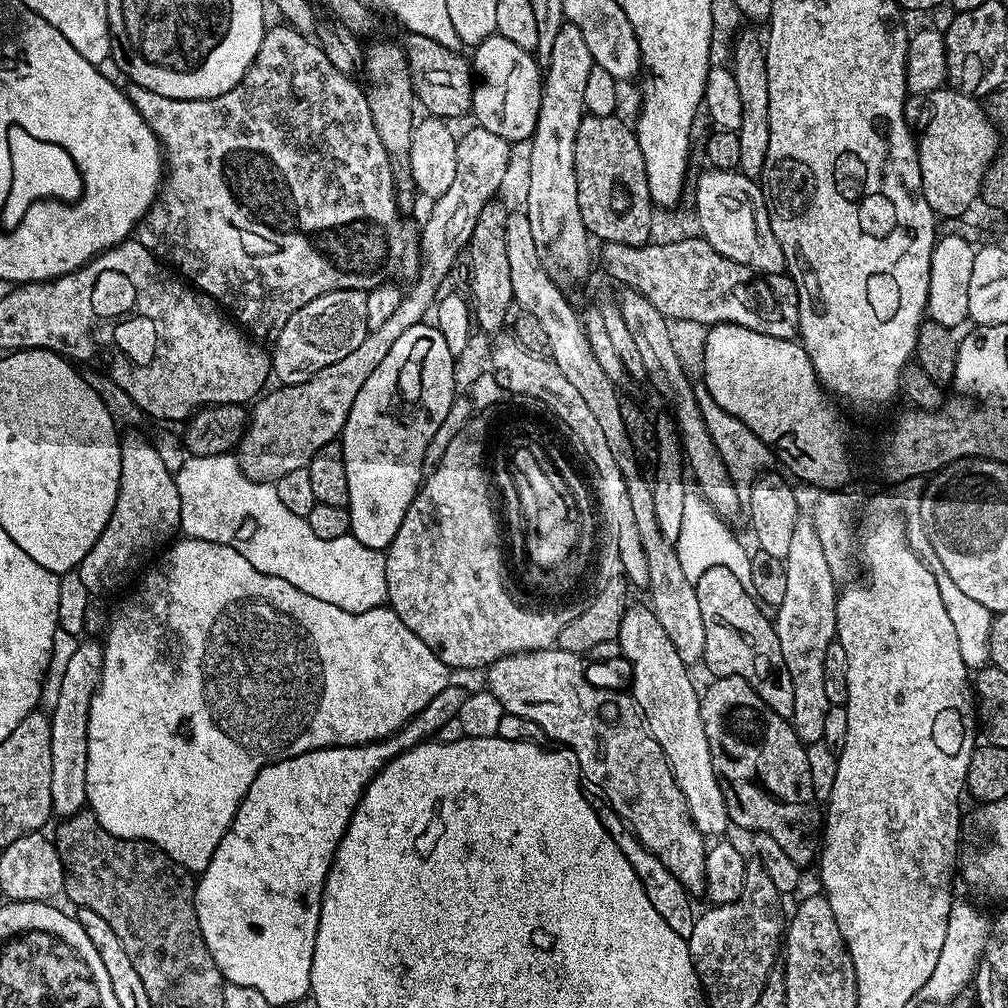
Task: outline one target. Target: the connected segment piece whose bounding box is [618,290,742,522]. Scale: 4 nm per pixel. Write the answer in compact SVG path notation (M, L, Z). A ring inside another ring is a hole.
M628 290L623 294L625 296L621 298L620 304L618 303L618 311L626 322L626 328L630 330L634 343L638 345L642 366L646 366L648 371L647 383L652 383L656 387L657 394L665 396L672 403L670 412L680 432L680 443L684 445L687 467L691 475L693 472L700 486L699 493L713 507L718 517L730 522L739 514L740 508L742 512L742 494L741 492L739 494L736 488L738 486L734 483L727 464L714 446L714 438L710 438L710 430L706 430L702 410L696 401L693 381L688 381L688 376L684 373L684 364L676 353L676 344L672 341L673 325L668 317L660 313L658 306L654 306L642 293Z

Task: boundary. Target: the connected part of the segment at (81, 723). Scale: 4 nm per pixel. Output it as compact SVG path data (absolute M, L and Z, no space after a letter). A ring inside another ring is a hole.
M81 639L63 675L62 690L58 702L50 709L51 735L51 801L52 811L57 817L67 818L87 805L86 794L86 750L88 749L88 727L90 726L90 702L100 685L104 646L99 639Z

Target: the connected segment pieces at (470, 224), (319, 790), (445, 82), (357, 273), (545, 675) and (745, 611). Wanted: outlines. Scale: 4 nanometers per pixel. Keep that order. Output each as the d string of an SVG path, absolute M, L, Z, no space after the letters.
M472 126L465 136L461 135L457 139L456 157L458 162L454 169L454 182L446 189L446 194L431 201L432 209L429 210L428 217L424 220L424 229L420 232L420 256L424 259L424 265L420 268L420 277L413 282L409 292L405 291L401 295L398 310L394 310L394 314L390 314L390 318L386 318L386 322L382 322L382 326L371 329L368 337L362 342L362 346L358 346L358 350L354 350L354 354L346 354L346 358L334 362L334 366L326 366L322 370L318 370L318 374L314 374L306 382L276 386L273 392L265 391L251 405L248 429L244 431L244 437L241 438L234 452L246 478L275 482L278 478L282 478L282 474L290 474L290 470L307 468L310 458L314 458L314 454L318 450L322 450L322 446L326 446L326 442L337 439L343 433L344 423L350 414L350 406L354 406L354 398L358 398L358 390L362 390L366 378L370 378L370 374L374 374L374 370L380 365L382 358L386 358L386 354L390 354L390 346L394 346L394 342L398 338L402 338L402 334L406 334L406 330L410 330L410 326L421 323L427 317L424 316L427 312L429 315L433 311L438 293L441 291L440 283L444 284L449 279L449 272L454 265L454 260L460 251L467 249L471 242L479 211L484 205L493 201L497 195L513 149L513 145L506 138L498 138L498 134L490 134L490 130L479 126Z
M456 682L449 683L442 694L430 698L430 703L393 736L372 744L319 748L285 760L275 760L258 773L254 782L250 782L250 790L246 790L231 826L222 842L218 842L218 850L214 850L204 871L199 873L196 885L198 926L227 983L250 986L250 990L258 990L258 994L273 1006L290 1006L311 993L310 966L314 958L324 883L356 803L369 782L398 753L425 743L439 734L446 722L457 719L465 695L465 689L460 689Z
M409 33L405 44L402 44L405 60L411 72L412 88L416 99L427 115L440 119L455 120L471 111L473 90L475 88L474 73L471 61L459 51L442 46L425 35Z
M280 22L277 28L269 27L265 31L262 46L258 46L254 62L248 67L238 86L226 90L226 94L218 94L205 100L179 100L154 94L154 90L146 90L134 83L127 85L130 102L160 139L166 161L162 187L152 207L140 221L134 233L135 239L146 246L146 250L150 250L157 260L175 269L191 287L212 297L245 333L251 334L257 341L271 341L280 333L282 326L290 322L290 314L302 310L306 302L314 302L314 298L322 294L339 288L377 288L389 279L392 240L398 239L404 232L400 208L396 205L396 176L392 173L394 161L382 144L382 138L378 136L365 89L361 85L359 88L354 81L348 79L349 73L335 69L315 39L303 36L297 28Z
M555 646L550 648L543 648L537 652L519 652L513 656L504 656L501 660L495 660L494 663L489 664L486 669L488 675L488 684L486 684L487 691L494 694L494 698L498 698L498 702L502 702L505 713L509 716L517 716L518 718L526 718L530 722L534 722L540 727L541 733L546 737L549 736L552 740L557 740L557 745L563 746L574 757L578 771L585 781L588 780L593 784L595 791L606 798L606 802L616 813L624 819L624 823L635 836L640 839L640 845L650 850L662 862L662 866L666 866L666 870L670 870L670 874L674 874L674 878L678 878L678 882L689 892L689 894L696 894L696 892L703 893L705 891L706 878L706 858L708 848L706 847L706 838L698 830L698 826L694 826L694 822L690 818L690 810L686 806L686 798L682 794L682 790L678 790L678 782L674 778L674 774L668 765L666 754L662 750L662 746L658 746L658 742L653 738L651 732L648 730L648 725L642 715L641 709L638 707L635 699L631 695L628 696L624 692L615 692L612 688L599 688L596 684L591 684L590 681L584 677L585 661L581 659L577 653L567 652Z
M724 565L712 566L695 585L698 606L702 610L702 626L706 626L703 667L708 667L716 678L741 676L774 714L791 718L794 686L784 665L782 646L778 646L775 623L763 616L756 597L748 594L737 575Z

